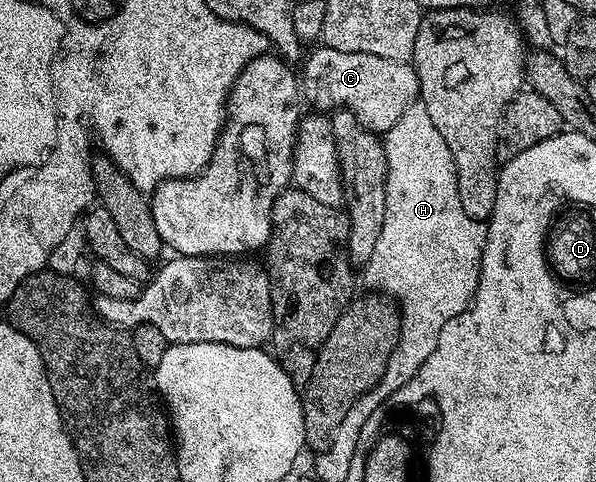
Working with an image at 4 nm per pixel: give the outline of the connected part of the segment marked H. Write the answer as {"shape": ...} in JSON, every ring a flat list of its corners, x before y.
{"shape":[[415,101,404,109,403,115,397,119,392,129,384,132,386,144,386,160,388,161,388,181,386,182,386,208,384,209,384,229,380,229,380,241,376,241,376,249,372,257,365,263,367,288,375,292,389,295,398,304,402,312,402,332,400,341,388,357,388,365,384,369,384,377,371,391,366,391,352,405,354,415,370,414,370,407,379,407,396,389,408,385,416,373,420,373,420,365,432,357,436,345,440,341,440,329,452,321,460,313,464,313,474,299,480,281,482,254,486,244,486,223,468,217,464,213,464,205,460,205,458,192,458,174,452,157,452,149,448,149,448,141,444,141,440,129,428,117,428,109]]}

